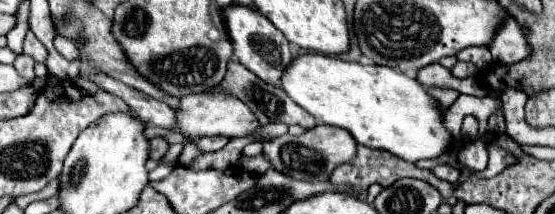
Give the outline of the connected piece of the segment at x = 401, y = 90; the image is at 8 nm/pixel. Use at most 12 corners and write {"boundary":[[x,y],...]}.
{"boundary":[[308,53],[286,95],[404,161],[452,143],[416,79]]}

